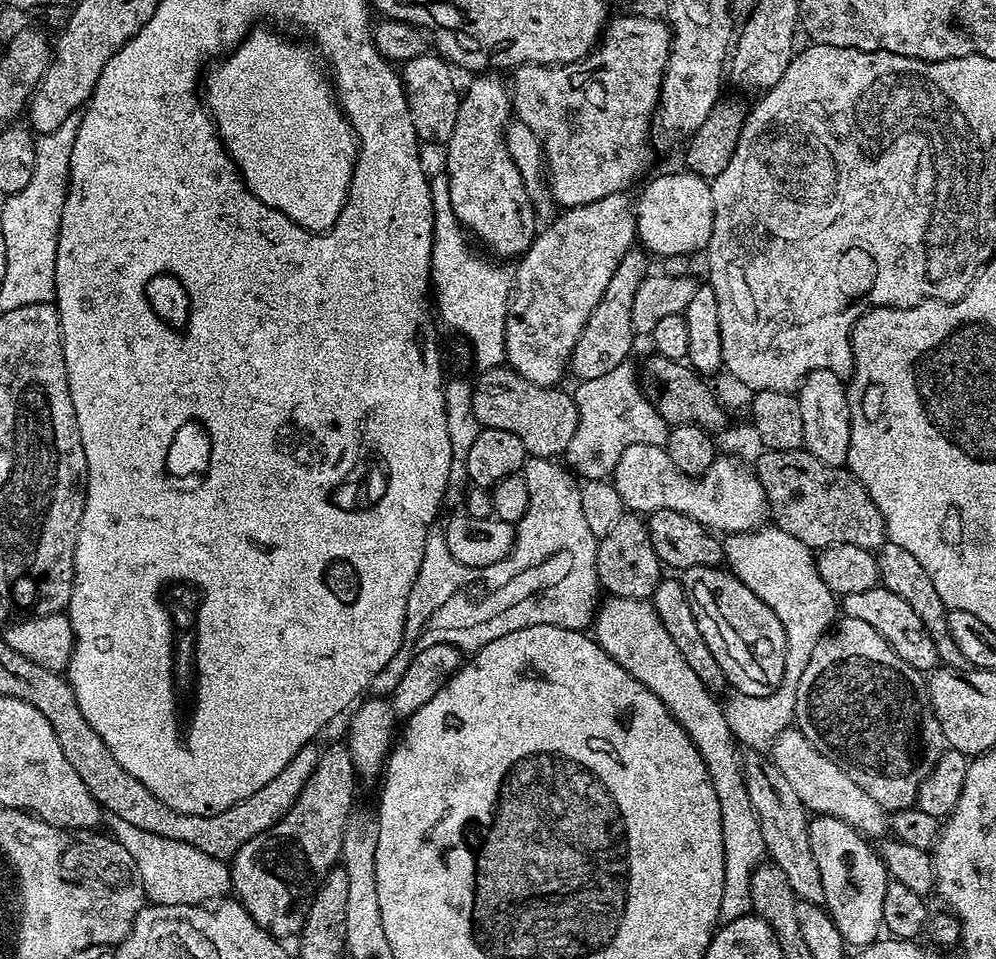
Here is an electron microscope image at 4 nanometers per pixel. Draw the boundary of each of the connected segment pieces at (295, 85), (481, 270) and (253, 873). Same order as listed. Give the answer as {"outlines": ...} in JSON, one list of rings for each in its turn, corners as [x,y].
{"outlines":[[[[257,27],[251,34],[245,36],[238,47],[227,53],[217,63],[221,64],[209,76],[207,73],[202,84],[202,96],[206,101],[206,107],[212,119],[216,121],[216,131],[220,134],[220,141],[224,144],[225,152],[232,157],[232,161],[239,168],[244,184],[247,185],[249,190],[263,204],[278,210],[282,214],[286,214],[286,218],[290,218],[295,224],[305,228],[306,231],[317,234],[326,232],[336,224],[336,220],[342,214],[344,204],[348,200],[348,191],[352,185],[352,175],[356,169],[356,154],[358,151],[356,132],[352,128],[352,123],[348,121],[344,111],[340,108],[340,101],[336,98],[331,79],[326,75],[325,69],[324,72],[320,69],[320,64],[316,61],[317,53],[311,47],[308,49],[306,45],[295,44],[294,41],[287,40],[286,37],[279,36],[276,32],[267,32],[266,29],[259,28]]],[[[447,171],[432,172],[428,181],[434,214],[432,243],[432,283],[438,316],[460,336],[468,339],[472,356],[480,368],[496,368],[505,363],[508,301],[512,295],[513,273],[499,268],[487,255],[479,256],[470,243],[469,233],[458,222],[450,204],[450,182]]],[[[343,743],[336,744],[333,748],[325,747],[320,753],[320,761],[314,774],[310,774],[302,794],[298,794],[296,805],[286,813],[279,824],[250,838],[250,842],[243,844],[232,857],[230,861],[231,891],[234,893],[235,899],[239,900],[248,911],[250,918],[254,918],[256,925],[264,928],[271,936],[295,937],[299,933],[308,913],[310,902],[319,890],[325,874],[341,859],[340,851],[344,841],[344,830],[348,827],[350,819],[348,807],[352,804],[356,783],[358,783],[356,767],[347,747]]]]}

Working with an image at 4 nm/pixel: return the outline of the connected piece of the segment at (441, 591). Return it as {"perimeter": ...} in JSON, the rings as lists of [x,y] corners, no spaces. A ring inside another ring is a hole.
{"perimeter":[[[544,458],[539,461],[540,464],[540,492],[538,488],[538,508],[540,504],[540,528],[523,529],[522,532],[522,548],[524,544],[524,556],[513,554],[508,556],[502,562],[494,562],[494,566],[486,566],[485,568],[467,568],[462,566],[450,554],[450,550],[446,550],[446,542],[443,535],[429,535],[428,540],[424,543],[424,557],[422,558],[422,566],[416,575],[414,586],[410,590],[410,598],[406,606],[406,618],[404,619],[404,641],[398,650],[398,654],[394,654],[394,658],[390,658],[390,662],[386,662],[386,666],[372,679],[371,691],[376,694],[391,694],[398,686],[398,682],[402,678],[402,674],[406,674],[406,670],[410,666],[410,662],[416,657],[416,653],[420,652],[426,646],[434,646],[435,644],[453,644],[455,648],[459,648],[468,654],[475,654],[481,648],[486,647],[490,642],[494,642],[494,638],[502,638],[502,634],[510,634],[514,630],[522,630],[526,626],[558,626],[566,630],[574,630],[579,632],[587,629],[593,623],[598,607],[598,599],[596,600],[596,592],[598,593],[598,581],[596,578],[596,546],[598,538],[594,534],[590,534],[590,526],[586,526],[586,518],[582,515],[582,498],[580,497],[581,485],[578,483],[577,477],[573,475],[567,467],[561,466],[559,463],[553,462],[551,459]]]}

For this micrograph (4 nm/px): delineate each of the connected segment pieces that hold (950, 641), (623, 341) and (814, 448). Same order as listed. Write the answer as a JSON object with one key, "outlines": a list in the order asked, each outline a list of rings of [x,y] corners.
{"outlines":[[[[885,542],[875,553],[875,557],[880,574],[880,584],[894,590],[898,598],[906,598],[906,602],[910,602],[910,607],[914,609],[914,614],[922,618],[922,626],[926,626],[938,650],[940,664],[958,670],[969,668],[966,654],[962,654],[962,650],[958,650],[958,645],[954,643],[954,638],[950,638],[950,626],[948,625],[950,609],[944,605],[942,598],[938,598],[938,590],[934,590],[934,582],[930,582],[930,574],[922,570],[922,562],[918,562],[918,558],[914,558],[914,554],[908,553],[904,547],[891,542]]],[[[639,251],[627,252],[622,262],[618,262],[618,270],[614,270],[598,306],[594,306],[594,314],[590,314],[586,326],[582,326],[578,342],[574,342],[568,366],[571,375],[576,375],[577,381],[599,378],[602,374],[614,370],[614,366],[623,364],[629,359],[632,340],[634,341],[630,308],[634,306],[634,294],[638,294],[638,286],[642,286],[642,282],[650,275],[649,257],[643,251],[640,251],[641,253]]],[[[814,370],[800,384],[798,399],[802,406],[804,448],[814,458],[826,462],[831,468],[847,465],[852,405],[848,403],[848,388],[845,381],[830,370]]]]}

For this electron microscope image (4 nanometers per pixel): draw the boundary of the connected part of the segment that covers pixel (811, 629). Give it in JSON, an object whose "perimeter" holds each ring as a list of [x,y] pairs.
{"perimeter":[[[761,526],[752,532],[725,535],[722,543],[727,567],[743,584],[750,586],[750,590],[754,590],[754,594],[758,594],[758,598],[762,598],[762,602],[774,610],[774,614],[778,614],[786,634],[786,666],[780,685],[765,696],[733,691],[732,697],[728,701],[725,699],[722,704],[732,737],[745,749],[764,754],[771,749],[774,738],[778,738],[782,730],[793,727],[798,682],[802,682],[802,673],[810,663],[814,646],[818,646],[820,639],[837,619],[838,600],[818,574],[813,549],[798,542],[794,534],[786,534],[786,530]]]}

